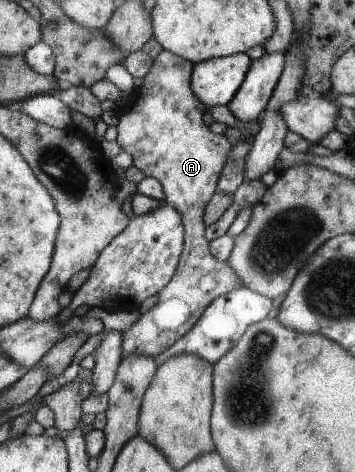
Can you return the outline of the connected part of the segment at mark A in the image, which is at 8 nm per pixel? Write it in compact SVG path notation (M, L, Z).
M162 50L152 61L150 71L143 77L139 91L139 99L135 99L135 105L131 105L117 121L115 139L117 145L133 158L133 166L145 175L157 179L163 189L164 202L169 203L183 221L183 247L178 258L177 266L171 279L165 287L157 291L157 303L139 316L131 326L122 332L120 359L129 359L129 355L145 355L149 359L163 353L171 347L177 339L182 338L199 321L200 316L207 309L209 303L221 295L227 295L229 291L237 291L243 287L241 279L233 271L227 261L220 261L213 256L210 243L204 236L204 208L211 195L216 191L217 183L223 163L228 159L229 139L225 135L214 135L204 125L202 116L207 107L193 95L191 87L191 74L193 64L172 52Z

